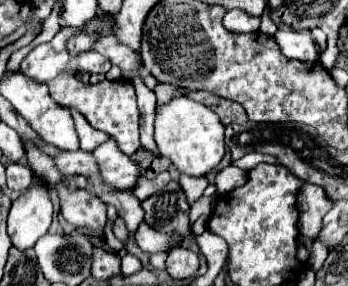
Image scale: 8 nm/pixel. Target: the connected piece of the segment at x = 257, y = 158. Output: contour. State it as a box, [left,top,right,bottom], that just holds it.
[231,151,276,171]

